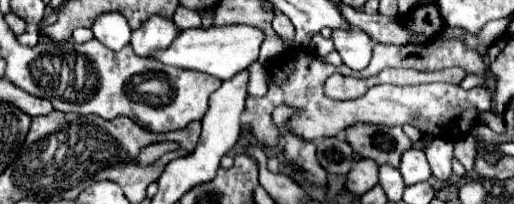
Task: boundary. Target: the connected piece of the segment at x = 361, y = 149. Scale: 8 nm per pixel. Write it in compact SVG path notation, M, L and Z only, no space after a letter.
M353 124L347 132L347 142L361 158L371 158L379 166L399 166L405 150L413 148L413 142L405 136L401 126L377 126L377 124Z

